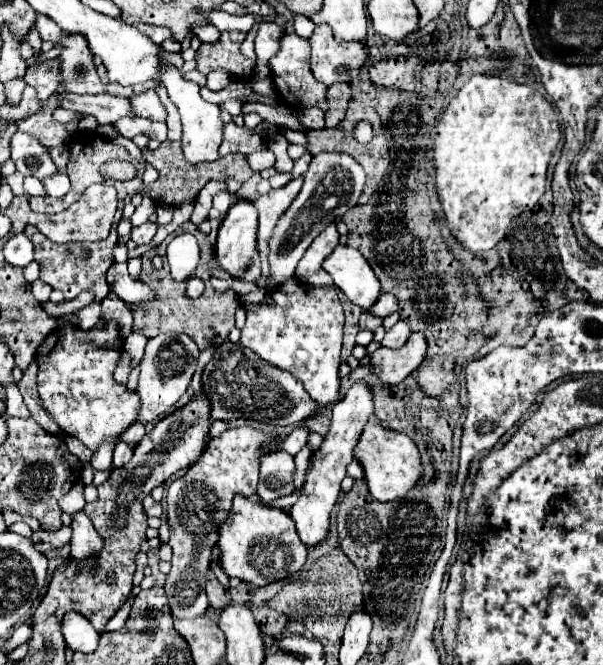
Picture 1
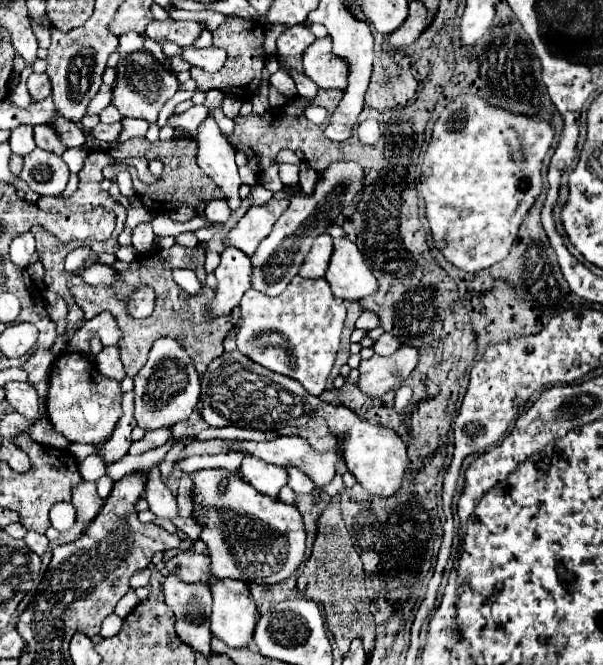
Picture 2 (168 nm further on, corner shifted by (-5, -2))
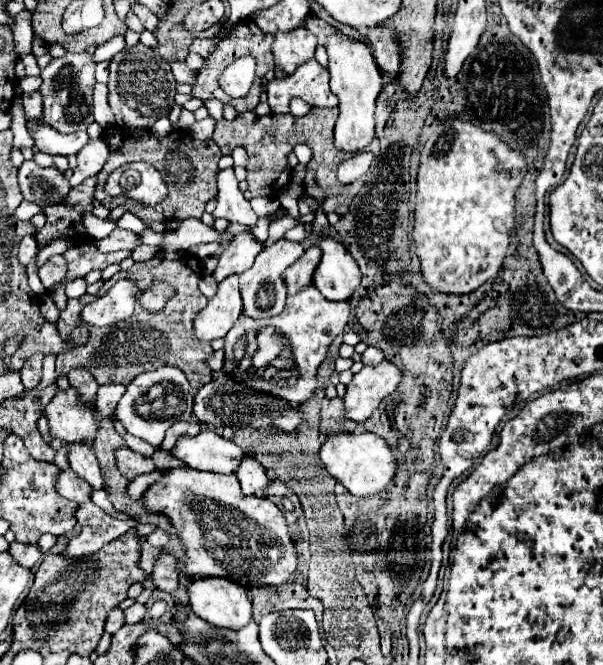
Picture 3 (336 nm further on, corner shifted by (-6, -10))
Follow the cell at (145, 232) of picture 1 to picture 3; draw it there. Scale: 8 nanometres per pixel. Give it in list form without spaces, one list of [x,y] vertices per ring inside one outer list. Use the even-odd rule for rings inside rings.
[[[114,229],[108,237],[104,237],[104,239],[100,239],[100,241],[96,239],[94,243],[98,245],[100,251],[106,251],[106,253],[110,253],[110,251],[118,251],[118,249],[134,251],[136,247],[142,245],[142,237],[140,237],[138,233],[134,233],[134,231]]]

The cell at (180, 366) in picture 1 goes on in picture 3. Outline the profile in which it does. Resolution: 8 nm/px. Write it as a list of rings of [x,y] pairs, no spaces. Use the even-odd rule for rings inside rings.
[[[162,365],[156,371],[140,373],[128,385],[126,393],[122,395],[122,399],[116,407],[116,415],[128,433],[148,441],[154,447],[158,447],[162,443],[166,431],[178,419],[190,421],[192,403],[194,403],[194,395],[190,393],[190,383],[188,383],[184,371],[180,371],[178,367],[172,367],[172,365]]]

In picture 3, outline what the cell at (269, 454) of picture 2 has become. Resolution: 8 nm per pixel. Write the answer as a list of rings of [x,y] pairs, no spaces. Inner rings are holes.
[[[200,431],[196,437],[180,437],[172,455],[190,467],[214,473],[236,473],[248,451],[232,441],[222,439],[216,431]]]

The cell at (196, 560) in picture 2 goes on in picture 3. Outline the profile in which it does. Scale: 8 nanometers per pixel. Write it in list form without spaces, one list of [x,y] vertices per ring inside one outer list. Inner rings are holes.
[[[164,553],[154,563],[154,571],[152,571],[150,579],[162,591],[174,593],[178,589],[178,575],[180,575],[180,571],[182,571],[182,561],[176,559],[170,553]]]

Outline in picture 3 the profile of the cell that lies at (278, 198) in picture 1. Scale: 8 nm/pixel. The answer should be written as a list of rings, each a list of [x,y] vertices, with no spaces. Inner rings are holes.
[[[250,231],[238,233],[222,251],[220,259],[218,259],[218,267],[212,273],[214,279],[220,283],[222,279],[226,279],[232,273],[242,273],[248,267],[252,267],[256,255],[260,253],[260,249],[264,249],[264,243],[260,239],[256,239]]]

